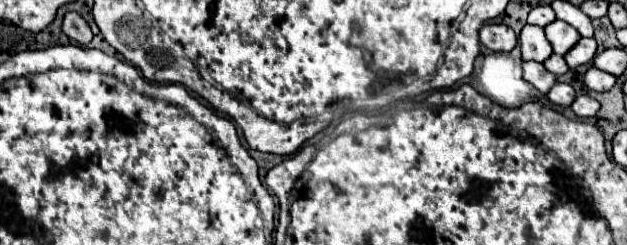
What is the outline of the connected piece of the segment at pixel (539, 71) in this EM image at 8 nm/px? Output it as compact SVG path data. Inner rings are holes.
M525 61L523 63L523 77L525 81L529 81L537 91L541 91L543 95L555 85L557 77L553 73L549 73L541 63L537 61Z

